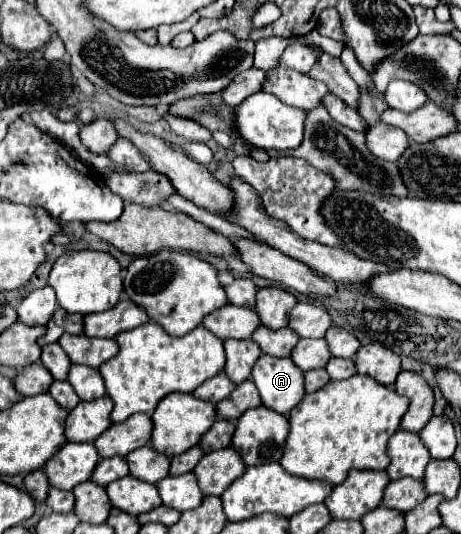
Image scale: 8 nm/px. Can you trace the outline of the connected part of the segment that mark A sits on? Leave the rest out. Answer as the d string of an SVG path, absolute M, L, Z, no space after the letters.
M262 354L252 368L252 380L262 404L280 414L288 414L306 396L304 372L290 358Z

